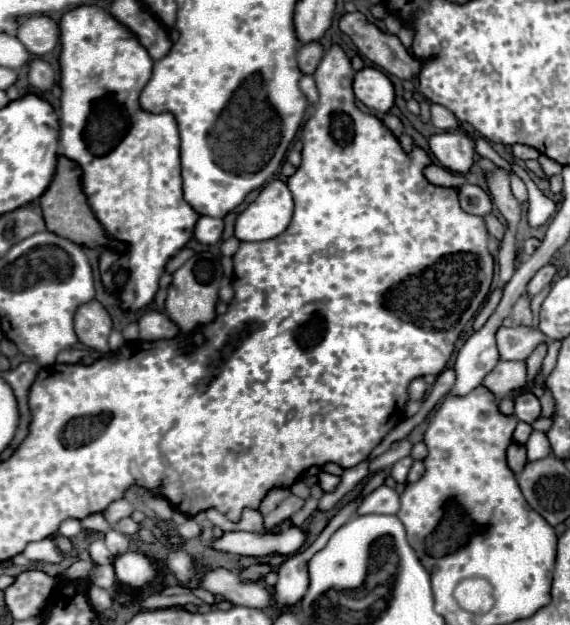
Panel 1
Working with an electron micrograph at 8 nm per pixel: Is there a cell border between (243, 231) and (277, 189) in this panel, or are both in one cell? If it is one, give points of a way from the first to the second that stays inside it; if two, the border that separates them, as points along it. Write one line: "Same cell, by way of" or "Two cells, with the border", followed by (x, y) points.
Same cell, by way of (265, 211)

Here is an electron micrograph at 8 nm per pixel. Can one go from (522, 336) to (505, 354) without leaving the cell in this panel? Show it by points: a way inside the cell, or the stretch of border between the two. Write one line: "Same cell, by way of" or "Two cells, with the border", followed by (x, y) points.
Same cell, by way of (515, 351)

